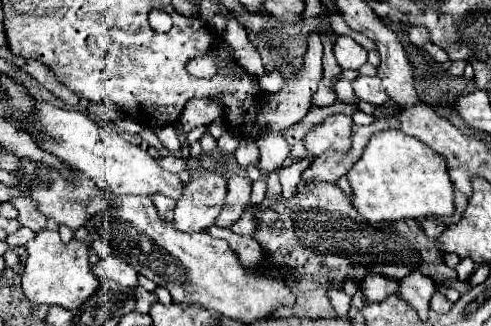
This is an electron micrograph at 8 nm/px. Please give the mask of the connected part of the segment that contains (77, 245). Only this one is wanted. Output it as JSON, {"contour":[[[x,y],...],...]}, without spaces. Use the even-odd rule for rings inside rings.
{"contour":[[[45,228],[31,242],[25,244],[25,250],[27,250],[27,256],[23,260],[23,270],[25,272],[23,272],[23,278],[21,278],[21,286],[23,286],[25,296],[31,302],[35,302],[35,304],[49,304],[49,306],[57,304],[57,306],[63,306],[63,308],[79,308],[99,288],[99,280],[93,274],[91,264],[89,264],[89,246],[83,244],[81,240],[73,238],[69,244],[63,244],[57,230]]]}

